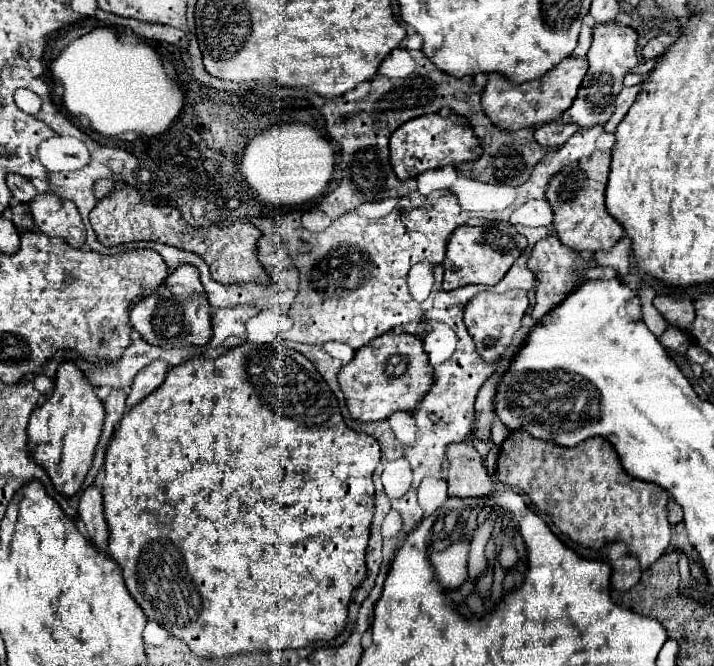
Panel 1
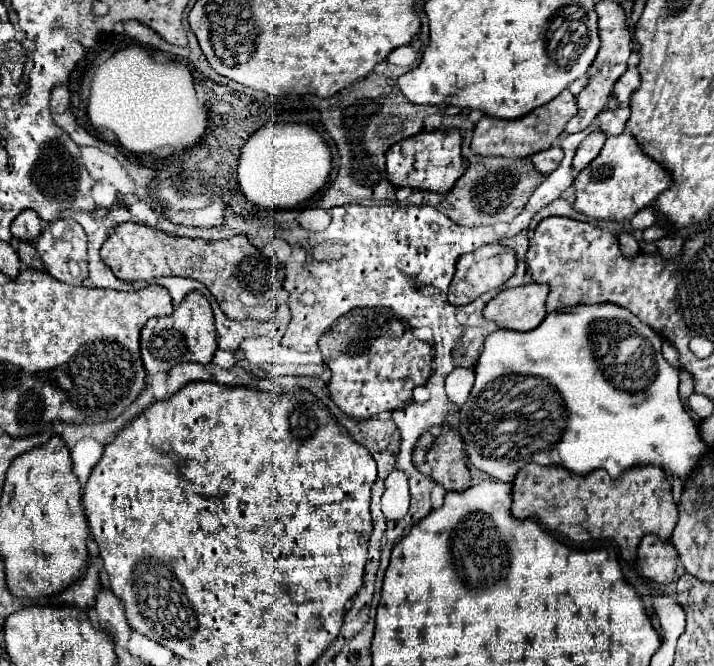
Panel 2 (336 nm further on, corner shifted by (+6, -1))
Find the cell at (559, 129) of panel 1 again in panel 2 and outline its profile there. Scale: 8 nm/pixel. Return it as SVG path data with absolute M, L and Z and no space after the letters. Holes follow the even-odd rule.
M552 146L544 152L538 152L532 156L532 162L534 162L534 168L540 172L540 174L550 174L552 170L556 170L556 166L560 164L562 160L562 150L558 146Z

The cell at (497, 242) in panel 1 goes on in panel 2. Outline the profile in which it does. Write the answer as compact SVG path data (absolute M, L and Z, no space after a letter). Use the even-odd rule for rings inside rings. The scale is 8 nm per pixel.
M488 244L470 254L464 254L464 256L460 256L460 260L456 264L456 274L448 288L448 302L454 306L470 304L480 294L500 288L514 274L514 270L516 270L516 254L512 248L502 246L502 244Z

